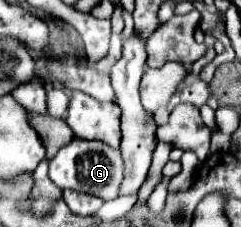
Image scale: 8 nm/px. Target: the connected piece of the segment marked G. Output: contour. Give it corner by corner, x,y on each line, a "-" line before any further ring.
75,137
71,143
61,147
57,155
49,163
49,179
59,189
73,189
79,193
89,193
101,197
103,201
111,201
119,197
121,183
125,179
125,161
119,149
103,143

